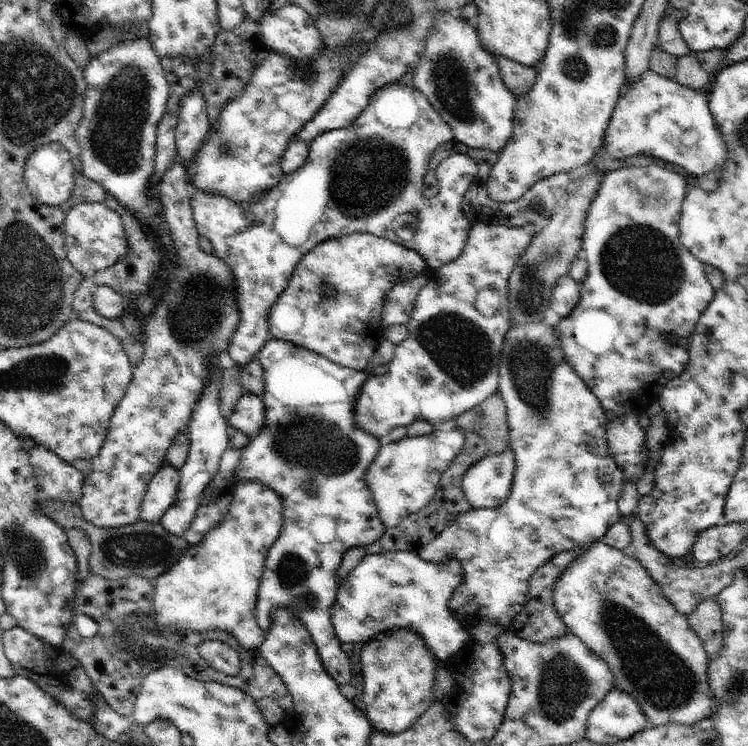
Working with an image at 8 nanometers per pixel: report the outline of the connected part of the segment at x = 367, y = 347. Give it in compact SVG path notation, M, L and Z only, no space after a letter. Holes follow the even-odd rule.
M352 233L325 240L302 256L296 265L286 290L270 309L267 318L269 332L276 340L308 348L340 366L362 372L385 334L380 328L380 320L386 294L395 283L410 280L424 272L428 272L428 266L422 254L372 233ZM322 286L328 286L334 294L326 296Z

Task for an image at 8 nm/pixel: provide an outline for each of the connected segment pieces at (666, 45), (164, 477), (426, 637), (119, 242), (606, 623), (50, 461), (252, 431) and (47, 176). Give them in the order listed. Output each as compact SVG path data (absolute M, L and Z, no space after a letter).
M666 6L664 16L660 20L660 30L658 31L657 47L662 52L667 52L676 58L692 54L682 35L678 32L678 20L682 17L683 13L681 11Z
M163 464L148 483L148 490L142 502L138 521L160 524L168 508L174 506L181 476L179 470L170 464Z
M388 552L388 554L384 554L384 556L380 553L366 554L358 566L348 575L348 578L339 583L338 594L332 607L332 626L334 626L334 634L341 643L348 642L348 644L350 644L350 642L352 642L352 644L356 644L356 642L368 642L368 640L372 640L372 638L376 638L378 635L390 634L390 632L394 632L396 628L410 628L410 630L414 630L416 635L426 642L426 646L430 648L430 652L434 654L436 661L445 663L449 656L460 652L460 650L469 643L469 639L471 638L469 632L452 616L448 608L451 593L454 592L455 588L458 588L458 585L462 582L462 577L462 566L460 566L460 562L458 562L456 558L450 558L448 562L428 562L422 557L419 557L417 552Z
M84 202L70 208L63 224L66 258L83 275L110 268L128 252L120 211L110 203Z
M601 539L594 540L583 549L584 552L568 564L554 584L554 608L562 617L568 633L577 636L608 664L615 678L615 687L634 696L649 722L648 728L670 722L705 723L716 708L716 700L710 692L710 680L706 676L710 662L702 641L690 628L687 618L678 614L678 610L666 600L658 584L654 584L646 568L636 558L604 544Z
M35 445L29 452L29 462L34 468L38 489L45 498L77 502L82 496L85 476L46 446Z
M244 392L234 407L234 412L227 418L230 426L243 432L248 438L263 432L265 414L264 401L261 396Z
M59 142L37 148L26 160L24 180L40 204L64 204L72 196L75 177L72 157Z

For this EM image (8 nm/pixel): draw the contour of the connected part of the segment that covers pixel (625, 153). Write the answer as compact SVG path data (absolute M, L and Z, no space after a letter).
M652 70L644 72L630 86L625 84L606 127L602 150L614 160L650 156L682 166L694 177L721 170L728 158L724 138L708 108L708 94L692 90Z

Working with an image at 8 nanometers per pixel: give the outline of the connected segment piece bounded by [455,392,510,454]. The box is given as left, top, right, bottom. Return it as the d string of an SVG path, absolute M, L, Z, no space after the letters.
M498 392L476 404L474 408L463 412L455 424L466 432L482 436L491 454L504 452L509 446L510 428L508 428L506 403Z

